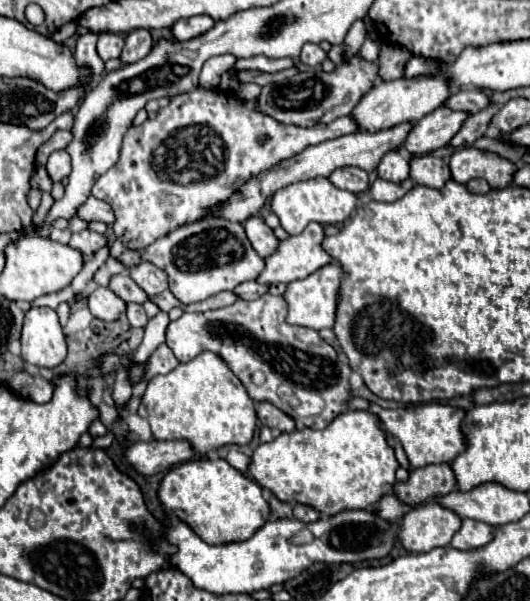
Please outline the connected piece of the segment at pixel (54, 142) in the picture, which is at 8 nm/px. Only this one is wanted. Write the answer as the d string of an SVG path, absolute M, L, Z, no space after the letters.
M56 131L46 143L40 145L38 149L38 155L36 155L36 163L38 165L46 165L46 159L50 153L58 151L58 149L64 149L72 139L72 131Z

